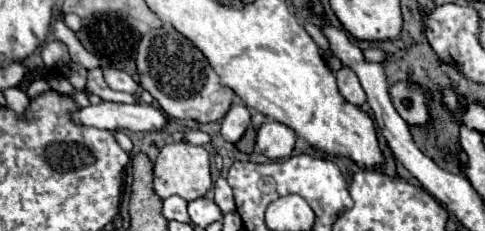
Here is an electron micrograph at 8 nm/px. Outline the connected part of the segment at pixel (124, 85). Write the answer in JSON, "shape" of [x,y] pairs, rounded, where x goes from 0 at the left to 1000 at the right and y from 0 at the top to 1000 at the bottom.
{"shape":[[[214,299],[214,342],[227,368],[227,385],[235,394],[260,394],[272,411],[289,411],[289,359],[276,351],[264,316],[243,307],[243,299]]]}

